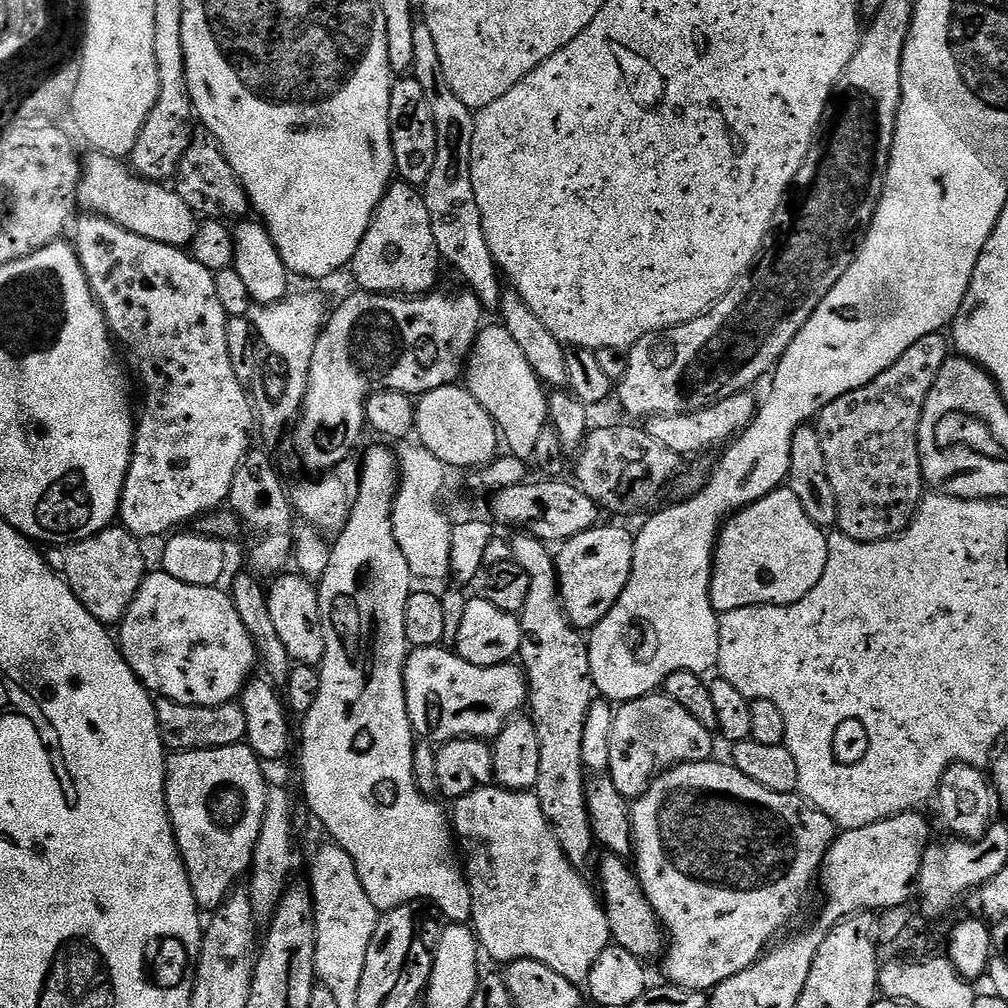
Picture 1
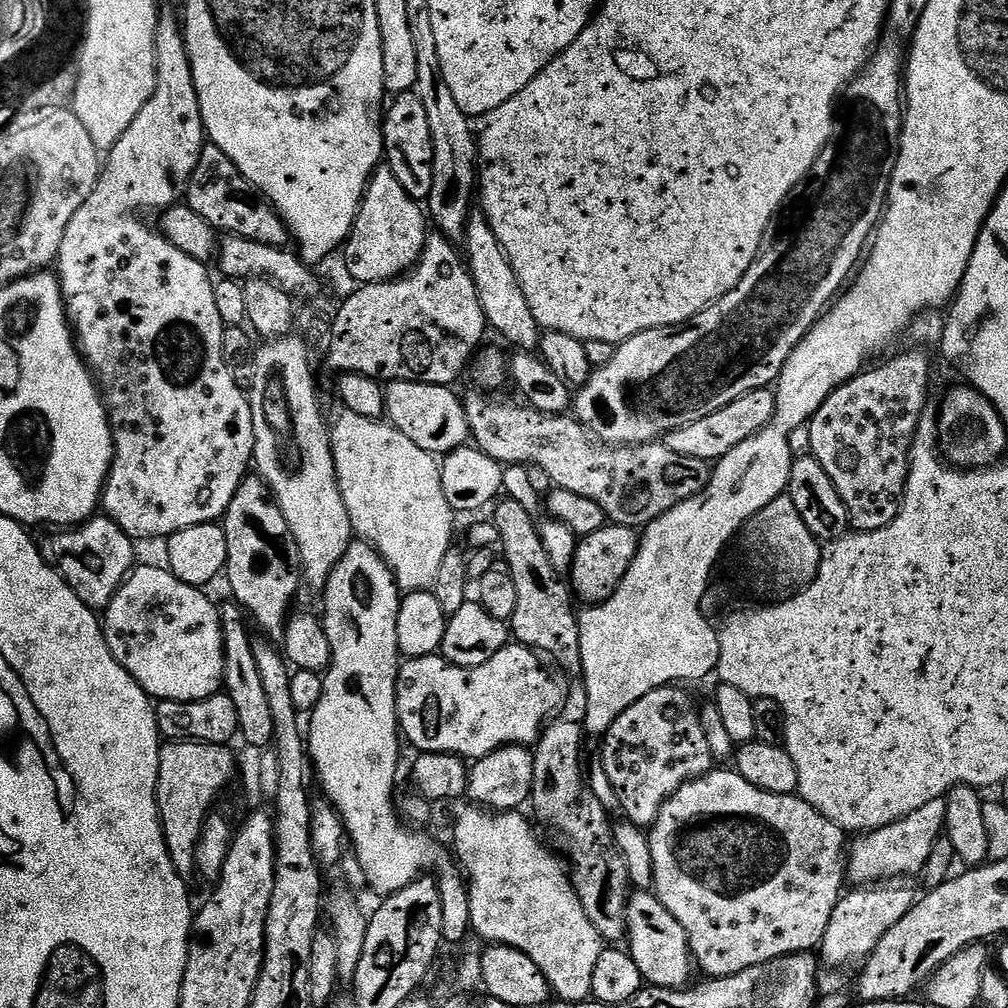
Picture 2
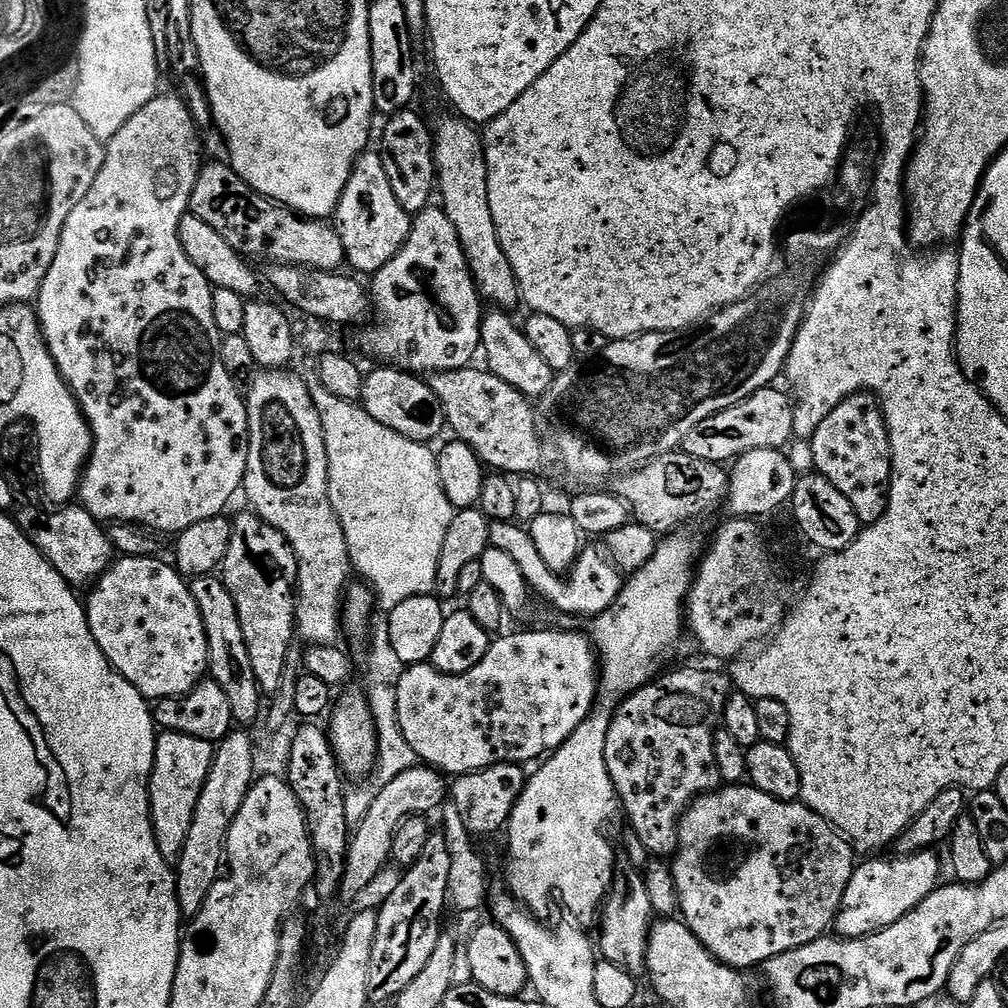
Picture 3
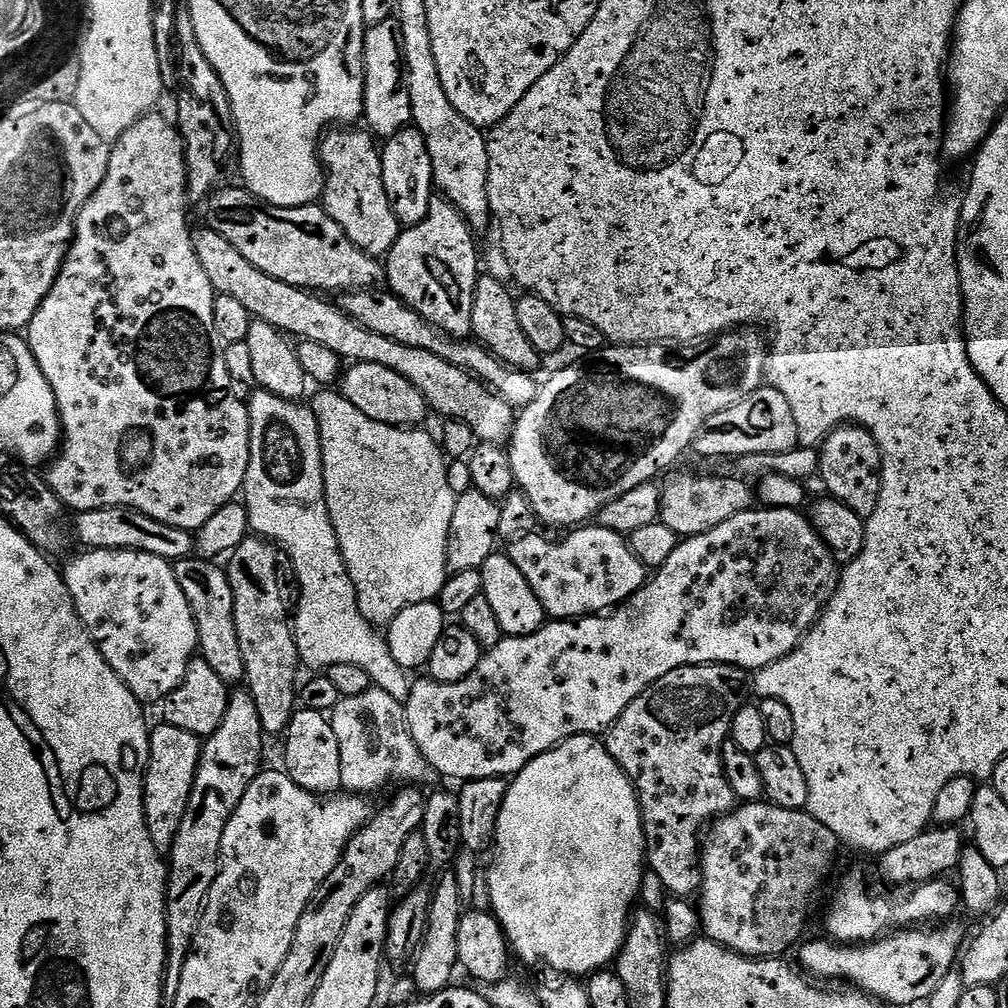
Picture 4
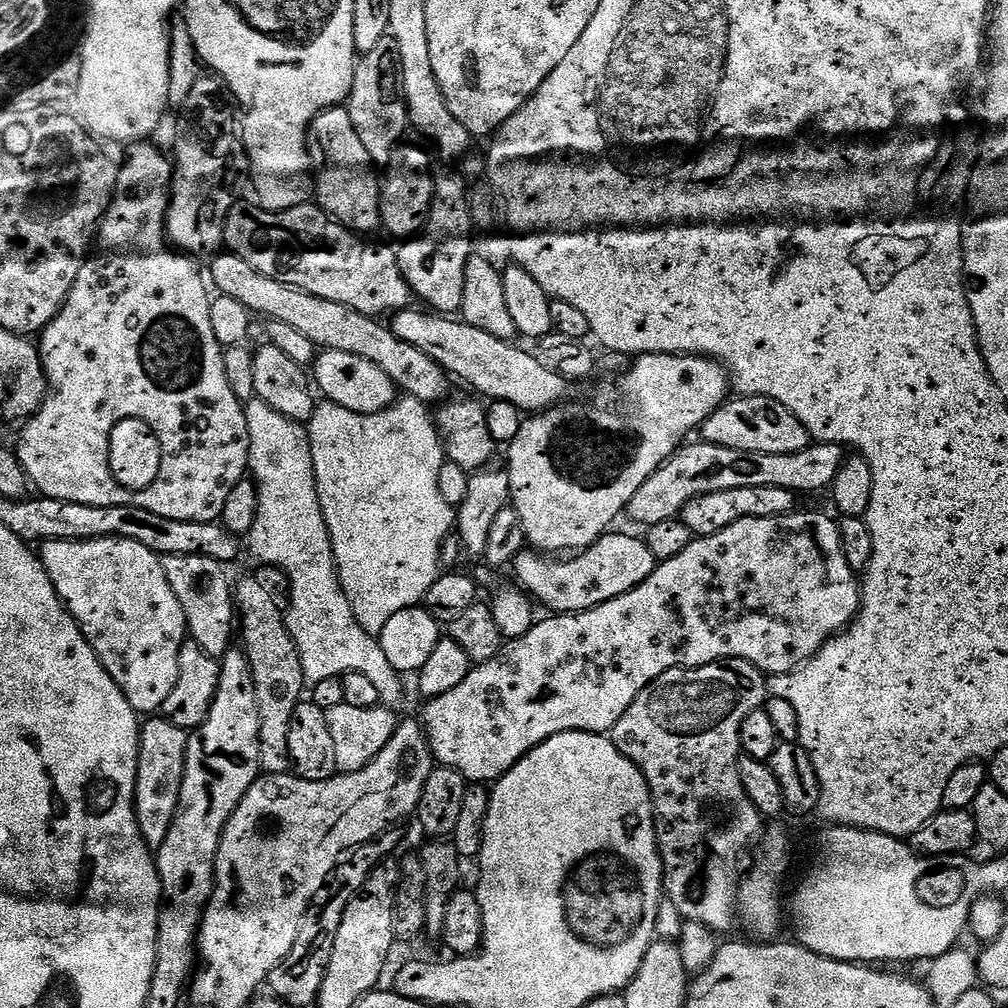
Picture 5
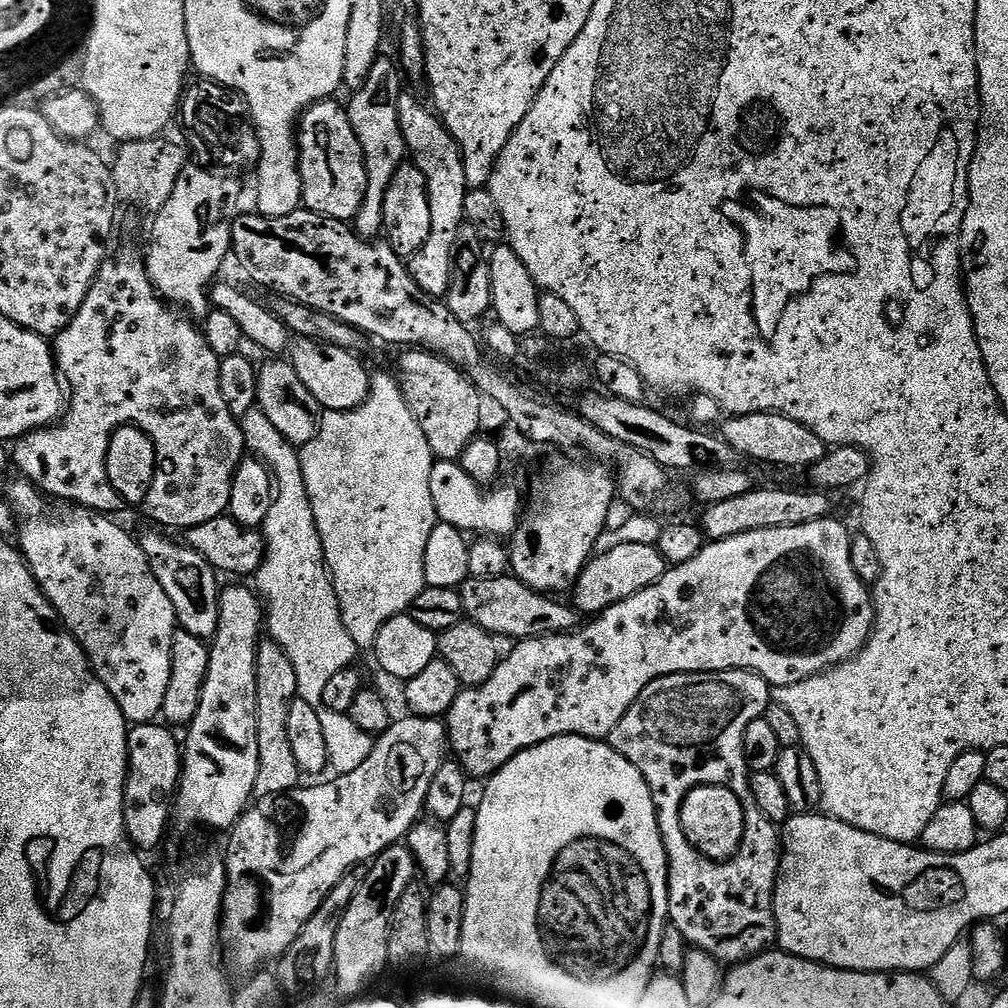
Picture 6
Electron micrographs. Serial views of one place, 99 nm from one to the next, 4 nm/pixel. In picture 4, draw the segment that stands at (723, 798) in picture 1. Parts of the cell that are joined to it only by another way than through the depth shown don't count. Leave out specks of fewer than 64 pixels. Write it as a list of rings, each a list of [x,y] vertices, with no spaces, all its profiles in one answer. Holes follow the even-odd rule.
[[[744,802],[732,809],[732,811],[721,816],[707,829],[706,839],[702,844],[702,855],[700,857],[700,871],[702,873],[702,887],[698,893],[698,911],[702,932],[707,939],[715,944],[721,944],[731,952],[741,952],[744,956],[753,958],[780,958],[797,947],[801,943],[800,935],[808,924],[808,911],[812,908],[812,899],[816,891],[824,884],[824,879],[832,872],[832,863],[836,860],[836,851],[841,851],[842,845],[834,833],[826,830],[822,822],[818,822],[807,810],[786,810],[782,806],[771,802]]]

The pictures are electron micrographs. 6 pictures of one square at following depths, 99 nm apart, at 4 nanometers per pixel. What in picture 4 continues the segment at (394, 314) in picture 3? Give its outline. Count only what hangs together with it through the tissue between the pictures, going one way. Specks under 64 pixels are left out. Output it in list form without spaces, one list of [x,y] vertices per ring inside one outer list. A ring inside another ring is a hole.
[[[433,195],[430,210],[422,222],[405,227],[386,257],[386,284],[391,292],[406,306],[410,306],[426,322],[457,338],[472,336],[474,318],[474,286],[481,271],[476,257],[476,240],[473,229],[468,227],[462,213],[443,196]]]

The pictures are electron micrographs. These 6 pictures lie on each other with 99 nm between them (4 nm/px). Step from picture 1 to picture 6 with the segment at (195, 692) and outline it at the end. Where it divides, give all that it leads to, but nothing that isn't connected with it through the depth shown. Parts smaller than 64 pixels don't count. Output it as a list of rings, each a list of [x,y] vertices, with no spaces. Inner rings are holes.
[[[17,478],[12,485],[6,489],[8,503],[13,505],[21,517],[28,516],[28,521],[21,523],[18,528],[18,551],[24,557],[24,561],[28,564],[28,569],[32,571],[32,577],[38,582],[38,586],[44,591],[44,597],[54,606],[54,610],[60,616],[60,623],[68,629],[69,634],[79,642],[80,648],[87,656],[92,671],[96,677],[106,686],[106,690],[110,690],[110,694],[114,698],[114,702],[118,702],[118,706],[122,710],[122,714],[126,717],[129,725],[151,724],[160,716],[162,710],[162,701],[166,699],[166,686],[170,686],[170,650],[172,649],[172,639],[175,638],[178,631],[176,615],[174,614],[174,606],[170,602],[170,598],[166,598],[166,590],[162,590],[162,586],[158,582],[158,578],[154,578],[150,562],[146,558],[144,551],[140,549],[140,541],[135,535],[131,536],[126,529],[120,524],[115,524],[115,519],[109,518],[107,515],[93,512],[90,508],[81,508],[73,506],[67,502],[48,502],[44,508],[45,497],[42,492],[31,480],[25,478]]]

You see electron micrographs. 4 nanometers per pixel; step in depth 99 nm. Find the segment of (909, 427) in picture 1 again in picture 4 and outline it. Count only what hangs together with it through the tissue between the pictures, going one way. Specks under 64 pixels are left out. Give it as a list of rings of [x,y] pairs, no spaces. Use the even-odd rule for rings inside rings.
[[[842,424],[825,438],[818,451],[820,454],[818,476],[819,479],[824,479],[824,484],[828,487],[827,495],[831,499],[850,506],[850,510],[854,510],[854,514],[858,514],[861,520],[867,522],[874,514],[874,510],[878,510],[878,498],[882,494],[884,455],[880,453],[880,447],[874,434],[863,428],[861,424]]]

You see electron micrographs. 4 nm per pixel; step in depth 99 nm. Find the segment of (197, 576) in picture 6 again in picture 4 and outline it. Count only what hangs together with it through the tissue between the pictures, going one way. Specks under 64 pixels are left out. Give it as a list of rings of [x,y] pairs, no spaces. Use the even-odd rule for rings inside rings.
[[[199,558],[177,560],[174,567],[178,586],[182,586],[182,594],[186,594],[186,602],[190,602],[198,626],[199,659],[210,662],[222,682],[239,685],[244,678],[244,663],[242,646],[238,646],[238,626],[234,626],[234,594],[230,590],[227,571],[219,563]]]

